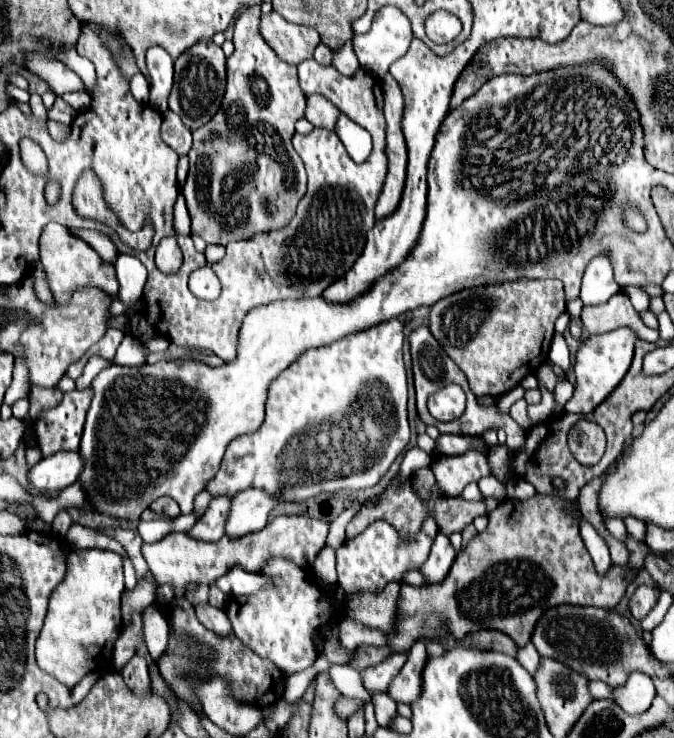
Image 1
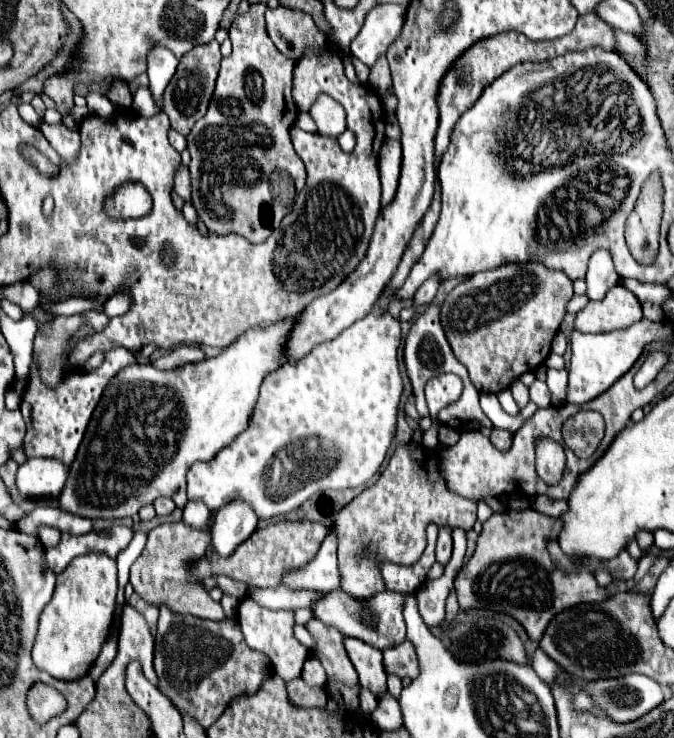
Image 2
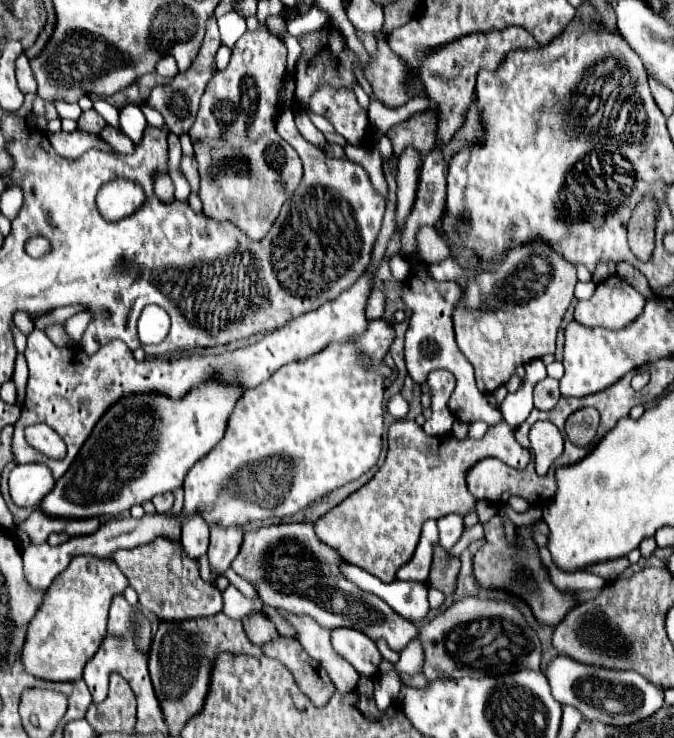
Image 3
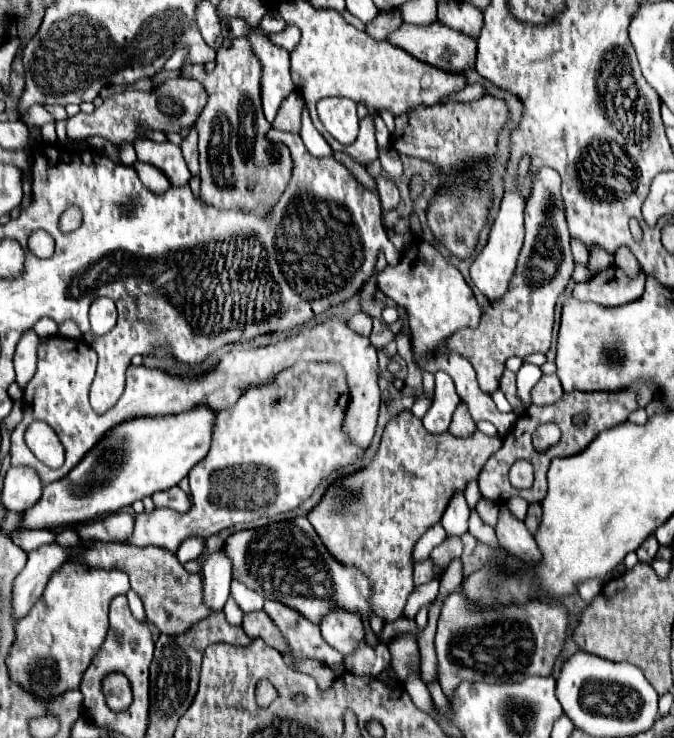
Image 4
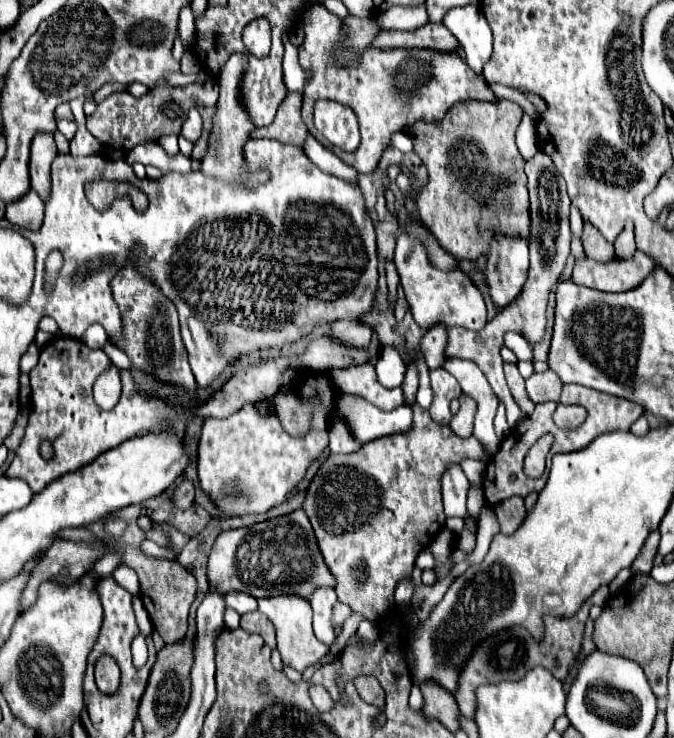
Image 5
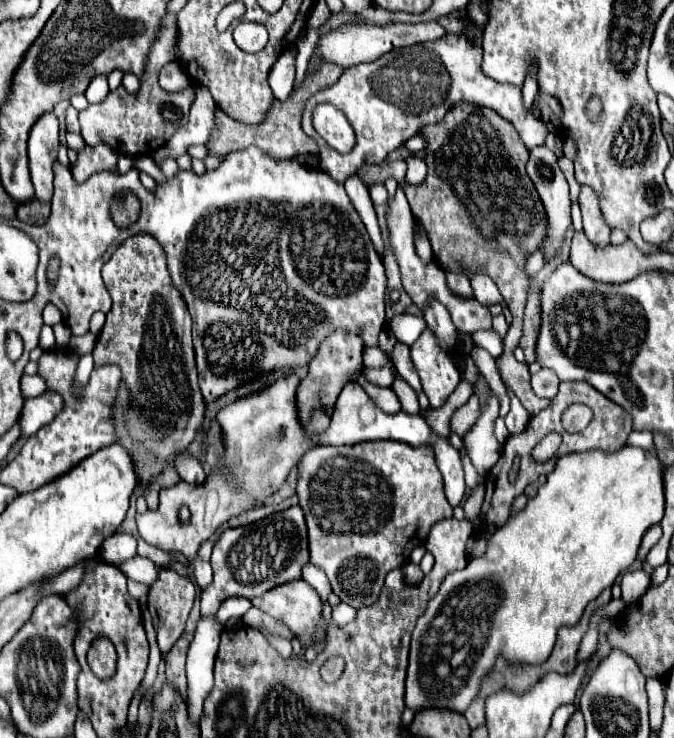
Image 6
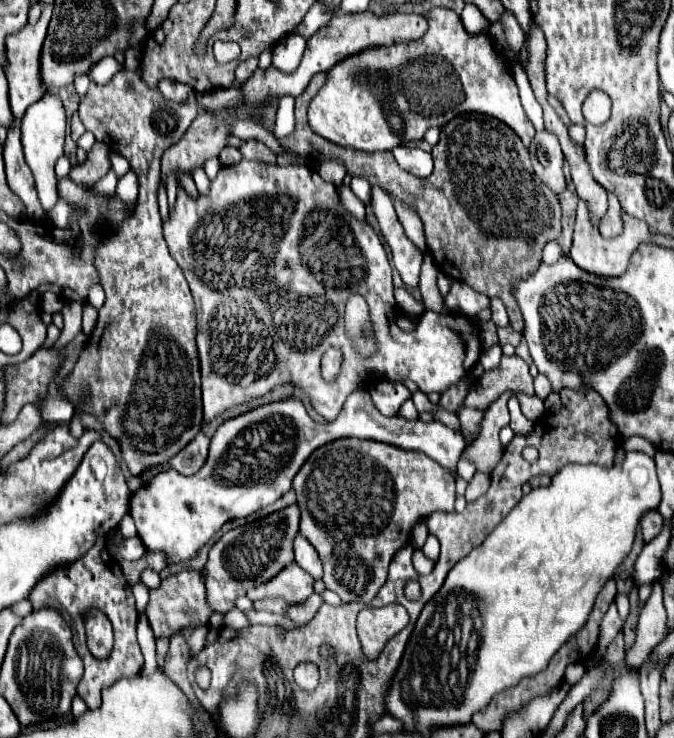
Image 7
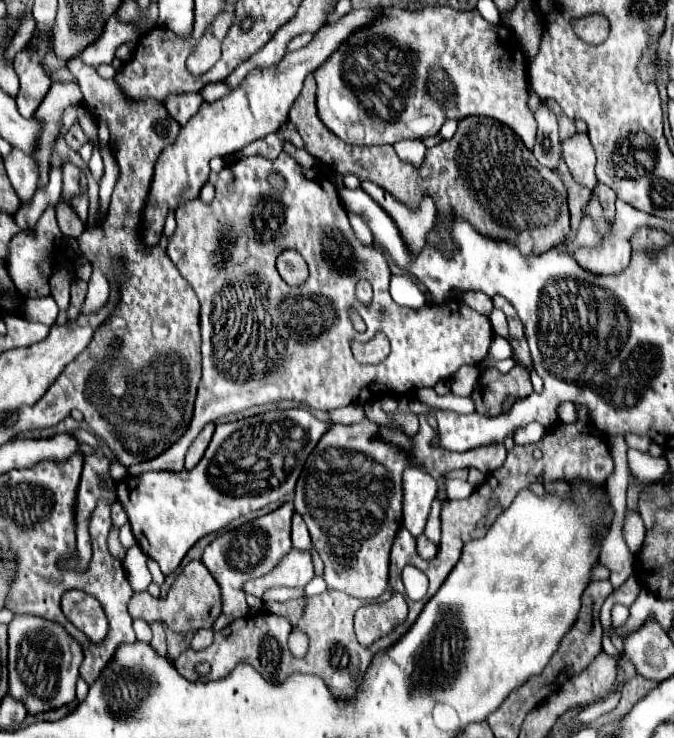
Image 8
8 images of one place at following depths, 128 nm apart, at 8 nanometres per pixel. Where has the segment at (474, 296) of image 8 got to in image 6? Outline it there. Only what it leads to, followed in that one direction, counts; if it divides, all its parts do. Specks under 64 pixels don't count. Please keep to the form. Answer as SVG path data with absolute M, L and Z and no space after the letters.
M446 272L446 278L448 278L448 288L460 296L460 298L474 298L474 290L472 290L472 284L466 276L462 274L456 274L456 272Z

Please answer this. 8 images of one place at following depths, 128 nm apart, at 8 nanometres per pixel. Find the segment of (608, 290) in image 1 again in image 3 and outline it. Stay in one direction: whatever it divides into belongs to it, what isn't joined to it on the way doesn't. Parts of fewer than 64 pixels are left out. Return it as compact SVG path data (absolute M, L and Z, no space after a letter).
M600 262L600 264L596 266L596 272L592 274L592 280L598 284L598 282L602 282L604 278L612 276L614 272L616 272L616 266L614 266L614 262Z

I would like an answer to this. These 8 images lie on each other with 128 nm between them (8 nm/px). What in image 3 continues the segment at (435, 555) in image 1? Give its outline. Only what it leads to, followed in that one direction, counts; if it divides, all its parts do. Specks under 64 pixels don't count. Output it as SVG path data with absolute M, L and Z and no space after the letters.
M448 514L438 520L438 530L440 530L440 544L446 550L450 550L462 536L464 518L460 514Z

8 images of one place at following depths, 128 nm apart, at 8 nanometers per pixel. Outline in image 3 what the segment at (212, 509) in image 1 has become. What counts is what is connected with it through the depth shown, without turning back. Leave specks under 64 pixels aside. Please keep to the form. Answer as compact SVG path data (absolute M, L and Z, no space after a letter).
M156 538L156 542L148 546L116 550L110 560L124 572L130 586L138 592L140 606L154 612L160 621L182 622L198 616L214 616L222 610L222 592L214 584L200 578L196 560L184 554L180 542Z

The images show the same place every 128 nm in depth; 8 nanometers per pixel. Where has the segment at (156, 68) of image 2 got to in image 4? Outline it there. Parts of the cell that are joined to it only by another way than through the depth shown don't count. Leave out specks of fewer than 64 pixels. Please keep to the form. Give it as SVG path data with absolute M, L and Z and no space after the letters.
M180 46L180 48L178 48L178 50L176 50L172 56L170 56L170 60L166 62L164 70L168 70L168 72L178 72L178 70L184 66L186 58L188 58L188 48Z

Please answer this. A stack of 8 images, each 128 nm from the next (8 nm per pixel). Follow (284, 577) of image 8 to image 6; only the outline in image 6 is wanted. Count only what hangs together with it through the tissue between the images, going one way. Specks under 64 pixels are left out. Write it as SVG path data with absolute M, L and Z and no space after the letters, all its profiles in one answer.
M298 578L280 584L258 598L252 598L252 604L284 622L292 634L302 640L302 646L312 644L310 632L320 618L322 598L316 594L316 590L312 590L312 586L308 586L308 582Z

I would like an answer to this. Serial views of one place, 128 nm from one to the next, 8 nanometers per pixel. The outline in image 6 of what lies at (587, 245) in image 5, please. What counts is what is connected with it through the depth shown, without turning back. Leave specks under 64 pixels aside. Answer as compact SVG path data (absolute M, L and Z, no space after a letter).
M590 186L580 188L580 208L582 208L582 220L584 220L584 232L596 246L610 244L610 228L600 212L600 202L596 192Z

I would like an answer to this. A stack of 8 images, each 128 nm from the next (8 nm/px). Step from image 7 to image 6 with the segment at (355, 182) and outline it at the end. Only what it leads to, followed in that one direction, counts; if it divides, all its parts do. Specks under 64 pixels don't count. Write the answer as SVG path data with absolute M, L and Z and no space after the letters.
M372 184L372 186L368 188L368 192L370 192L370 198L372 198L372 202L374 202L374 206L376 206L376 208L386 206L388 192L386 192L386 188L384 188L382 184Z

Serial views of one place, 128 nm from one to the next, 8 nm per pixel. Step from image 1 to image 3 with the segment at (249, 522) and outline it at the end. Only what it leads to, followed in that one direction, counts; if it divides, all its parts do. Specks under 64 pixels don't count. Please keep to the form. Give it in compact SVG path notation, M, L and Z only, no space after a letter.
M222 526L210 528L208 560L210 560L212 582L216 582L224 574L224 570L230 568L232 560L238 554L242 536L244 536L242 528L222 528Z

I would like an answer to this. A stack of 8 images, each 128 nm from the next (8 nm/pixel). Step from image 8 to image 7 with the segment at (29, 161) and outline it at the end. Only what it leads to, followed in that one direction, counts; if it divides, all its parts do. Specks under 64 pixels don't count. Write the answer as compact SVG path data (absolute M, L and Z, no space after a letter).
M16 120L14 130L8 132L4 144L4 162L6 162L6 178L10 190L24 202L26 214L32 222L42 220L42 206L36 196L32 172L24 160L24 152L20 146L20 120Z

